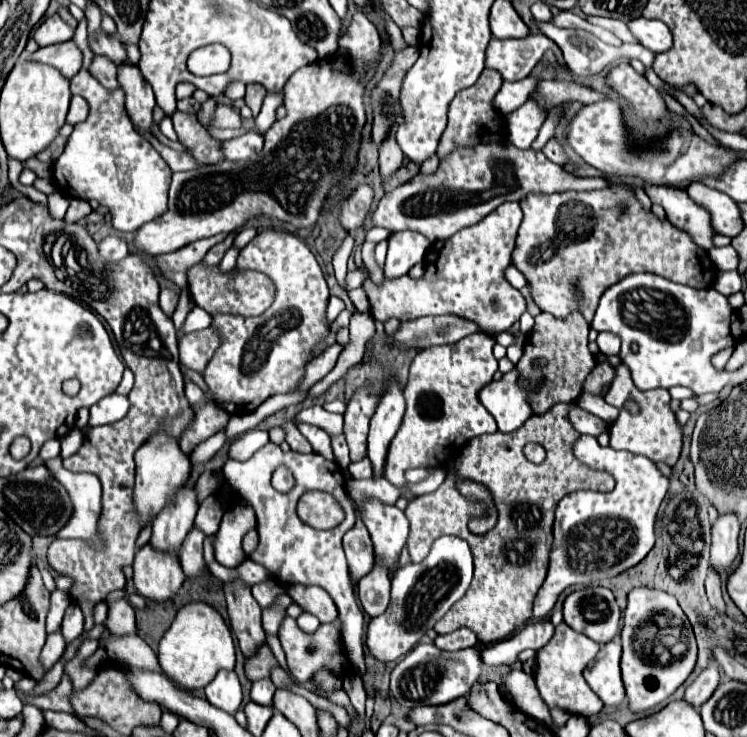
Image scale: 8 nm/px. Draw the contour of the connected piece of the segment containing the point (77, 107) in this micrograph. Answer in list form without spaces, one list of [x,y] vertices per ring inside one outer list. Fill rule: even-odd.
[[[73,96],[71,106],[69,106],[69,114],[67,114],[67,122],[69,124],[83,122],[87,118],[87,114],[89,114],[89,104],[81,96]]]

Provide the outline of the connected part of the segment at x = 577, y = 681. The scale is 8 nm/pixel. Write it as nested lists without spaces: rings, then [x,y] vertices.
[[[565,622],[555,626],[553,638],[537,650],[537,670],[535,670],[535,684],[543,700],[547,702],[547,708],[563,708],[571,714],[579,714],[589,718],[597,714],[603,704],[595,696],[595,692],[589,688],[589,684],[583,678],[583,668],[595,660],[599,652],[599,644],[591,638],[571,630]]]

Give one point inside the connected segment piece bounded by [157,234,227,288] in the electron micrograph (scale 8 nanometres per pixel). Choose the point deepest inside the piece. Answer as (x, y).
(175, 265)

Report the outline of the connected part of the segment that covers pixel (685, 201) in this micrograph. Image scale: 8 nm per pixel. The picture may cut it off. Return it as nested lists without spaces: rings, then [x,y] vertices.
[[[649,182],[643,184],[643,190],[647,192],[647,196],[651,198],[653,204],[663,206],[663,210],[667,212],[667,220],[683,230],[689,232],[691,240],[705,250],[711,250],[711,238],[713,238],[713,228],[711,228],[711,220],[709,220],[709,212],[701,206],[697,206],[689,194],[683,188],[675,188],[675,186],[653,186]]]

